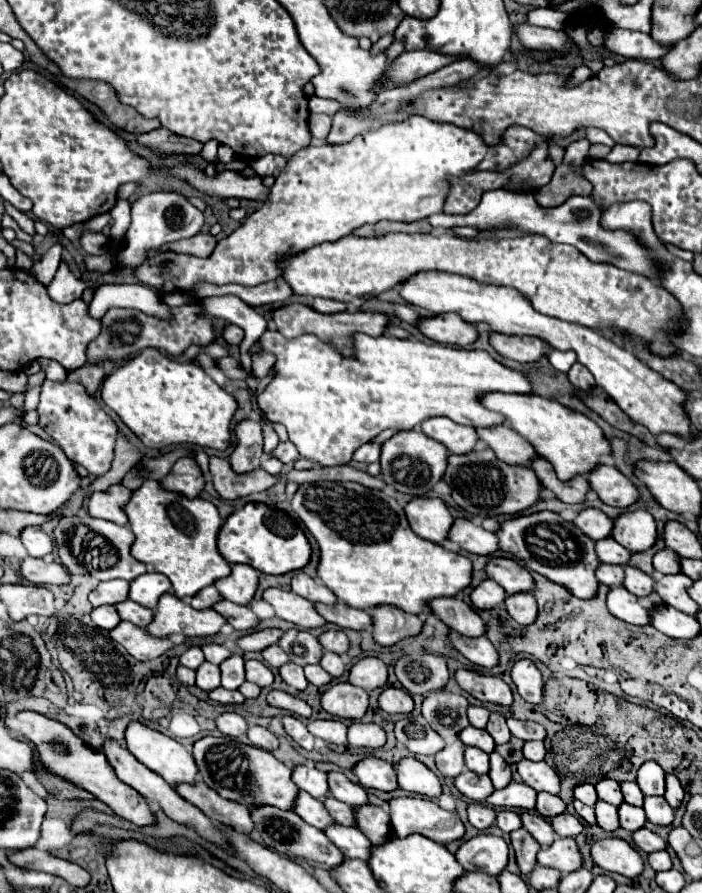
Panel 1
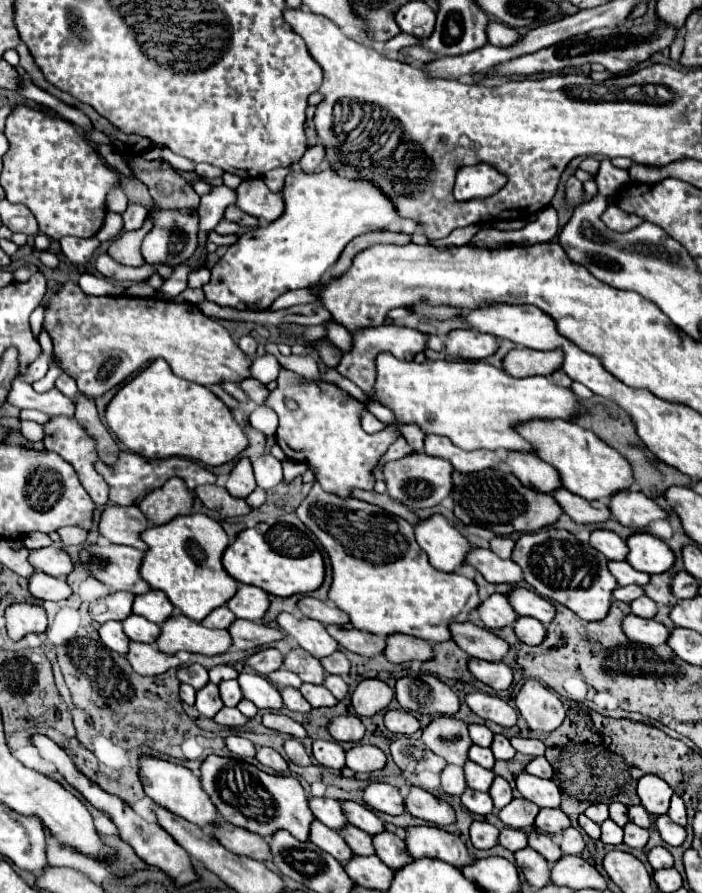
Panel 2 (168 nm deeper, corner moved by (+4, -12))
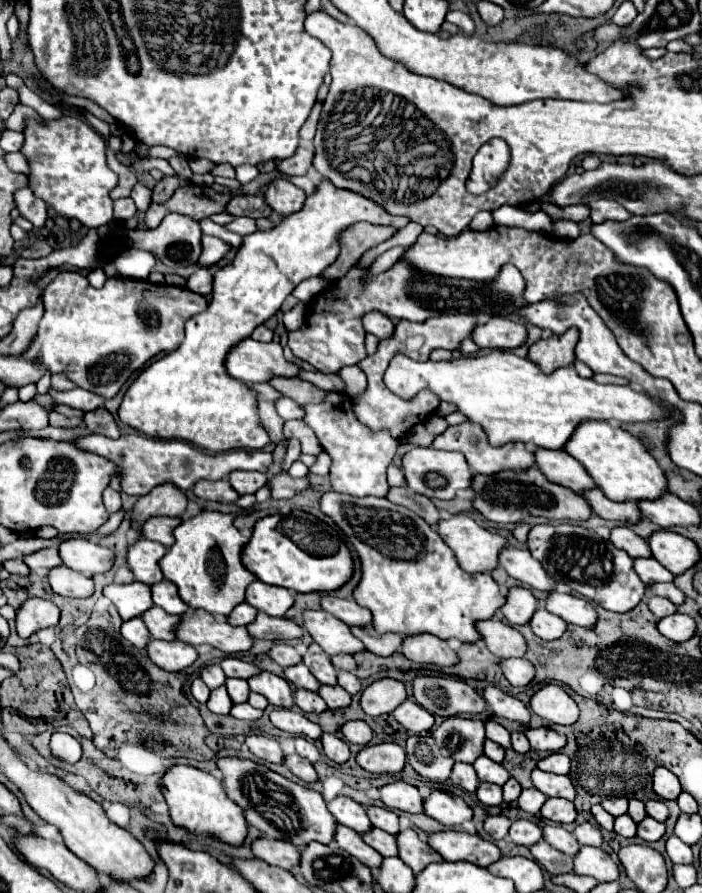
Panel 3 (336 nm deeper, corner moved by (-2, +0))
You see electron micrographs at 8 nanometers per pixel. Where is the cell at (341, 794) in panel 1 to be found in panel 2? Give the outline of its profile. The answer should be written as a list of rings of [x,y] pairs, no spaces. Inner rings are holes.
[[[341,802],[341,806],[343,806],[343,812],[345,812],[347,820],[349,820],[353,826],[361,828],[363,832],[367,832],[367,834],[371,834],[371,836],[383,832],[385,824],[383,824],[369,808],[365,808],[365,806],[357,804],[357,802]]]

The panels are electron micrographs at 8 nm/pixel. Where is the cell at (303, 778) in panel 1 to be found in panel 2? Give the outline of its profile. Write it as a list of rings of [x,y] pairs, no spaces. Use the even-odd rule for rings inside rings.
[[[311,798],[309,800],[309,806],[315,814],[315,818],[323,824],[327,824],[331,830],[341,830],[345,828],[347,824],[347,818],[341,810],[341,804],[337,800],[331,800],[331,798]]]

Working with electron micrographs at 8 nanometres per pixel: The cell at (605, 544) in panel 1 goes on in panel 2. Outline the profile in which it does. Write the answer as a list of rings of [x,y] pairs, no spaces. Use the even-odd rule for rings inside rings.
[[[609,562],[609,570],[611,574],[617,578],[619,586],[629,586],[629,584],[637,584],[637,586],[645,586],[651,582],[651,576],[639,570],[633,570],[633,566],[629,562]]]

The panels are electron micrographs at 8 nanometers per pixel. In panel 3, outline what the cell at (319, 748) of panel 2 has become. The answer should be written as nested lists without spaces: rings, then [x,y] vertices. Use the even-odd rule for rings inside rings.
[[[323,734],[321,736],[321,742],[323,742],[323,752],[329,760],[337,762],[337,764],[343,764],[349,760],[349,746],[345,740],[337,738],[335,734]]]

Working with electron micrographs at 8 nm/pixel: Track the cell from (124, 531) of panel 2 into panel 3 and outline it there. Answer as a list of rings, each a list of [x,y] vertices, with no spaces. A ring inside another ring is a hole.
[[[153,516],[149,520],[145,520],[141,526],[139,526],[139,534],[147,540],[153,540],[153,542],[159,542],[163,546],[171,546],[173,544],[173,528],[179,524],[181,520],[179,518],[167,518],[167,516]]]

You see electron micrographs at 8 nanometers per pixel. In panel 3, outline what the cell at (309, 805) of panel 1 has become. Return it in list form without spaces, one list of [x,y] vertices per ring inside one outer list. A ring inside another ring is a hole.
[[[343,824],[335,826],[335,842],[339,844],[339,848],[343,848],[351,856],[359,858],[369,868],[377,868],[381,864],[383,856],[379,852],[375,852],[369,844],[365,844],[355,830],[349,830]]]

